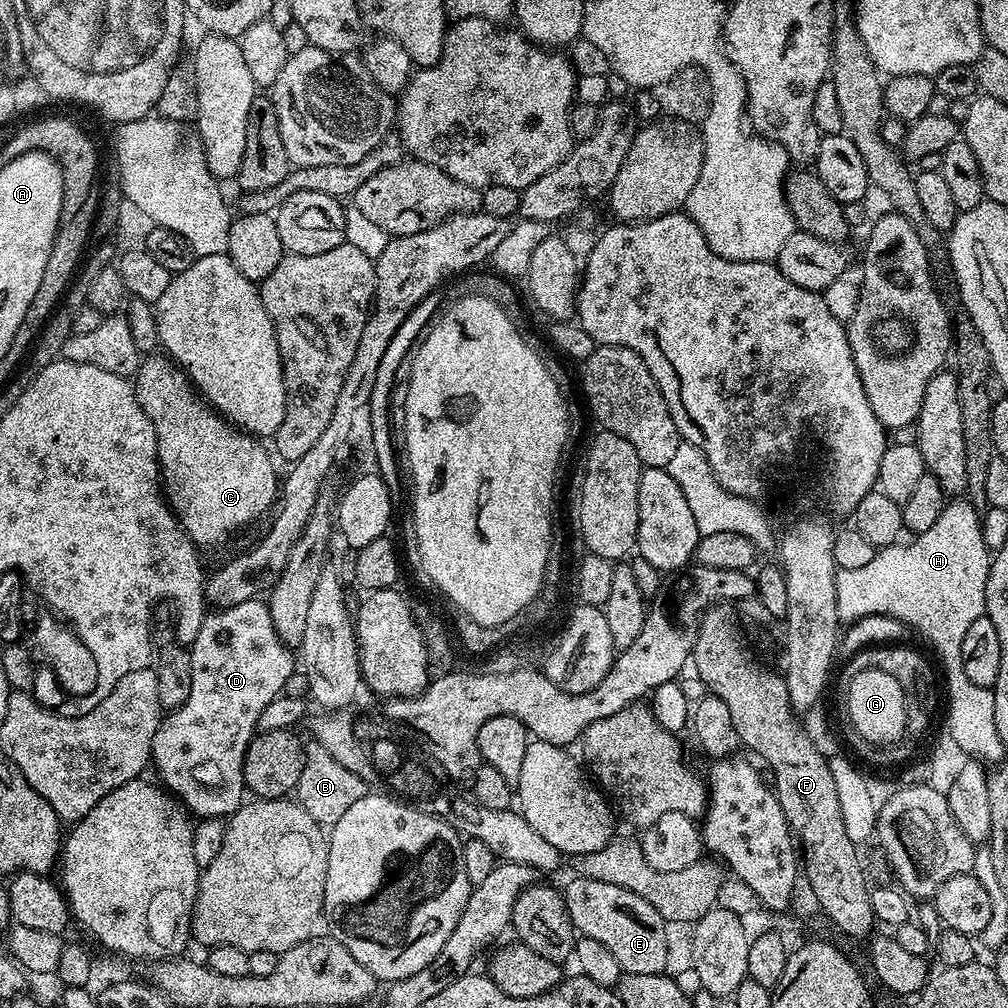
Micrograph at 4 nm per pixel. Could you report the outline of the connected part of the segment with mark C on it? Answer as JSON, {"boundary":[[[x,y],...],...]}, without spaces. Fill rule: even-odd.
{"boundary":[[[164,354],[141,359],[134,387],[146,418],[154,426],[163,495],[193,544],[220,544],[277,503],[278,472],[276,476],[273,453],[205,403],[179,364]]]}

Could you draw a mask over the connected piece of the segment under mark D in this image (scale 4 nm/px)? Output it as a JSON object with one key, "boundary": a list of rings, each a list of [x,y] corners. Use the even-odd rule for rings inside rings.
{"boundary":[[[253,598],[246,602],[238,602],[238,606],[221,608],[213,611],[211,614],[205,615],[204,621],[202,622],[202,630],[198,630],[198,638],[194,638],[194,642],[190,645],[190,651],[192,654],[190,698],[186,698],[186,702],[181,708],[171,709],[171,711],[161,719],[160,725],[158,726],[158,734],[154,734],[151,763],[154,765],[154,768],[156,764],[157,770],[160,771],[161,778],[159,777],[159,779],[162,781],[163,787],[167,789],[171,795],[175,796],[193,817],[227,818],[236,812],[241,804],[245,803],[244,755],[248,749],[249,742],[257,733],[256,723],[258,722],[258,717],[262,715],[262,710],[266,710],[266,705],[269,704],[269,702],[274,702],[274,698],[283,693],[284,687],[286,686],[286,678],[292,676],[294,671],[292,656],[294,660],[294,652],[289,645],[283,644],[278,638],[278,634],[274,630],[274,622],[270,618],[268,605],[260,598]]]}

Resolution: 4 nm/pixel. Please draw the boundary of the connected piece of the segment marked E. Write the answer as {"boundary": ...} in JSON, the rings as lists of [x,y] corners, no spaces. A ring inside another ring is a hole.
{"boundary":[[[577,875],[568,885],[563,885],[562,895],[566,902],[566,910],[572,919],[572,925],[580,936],[594,938],[594,942],[602,942],[614,958],[618,958],[618,966],[627,974],[661,974],[668,964],[668,931],[667,920],[638,894],[626,890],[622,886],[614,886],[610,882],[598,882],[594,878]]]}

